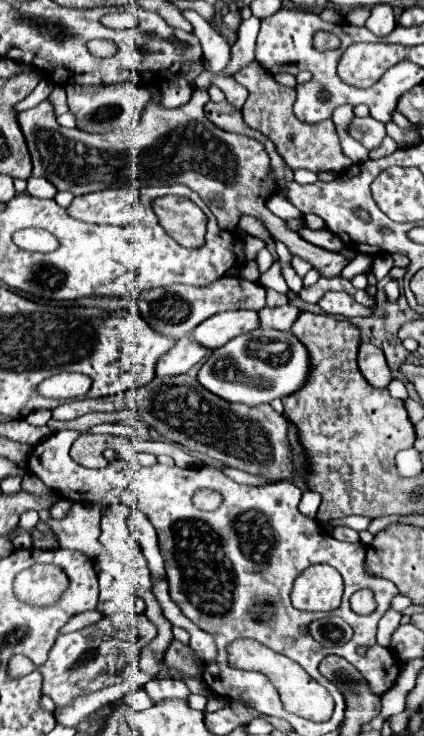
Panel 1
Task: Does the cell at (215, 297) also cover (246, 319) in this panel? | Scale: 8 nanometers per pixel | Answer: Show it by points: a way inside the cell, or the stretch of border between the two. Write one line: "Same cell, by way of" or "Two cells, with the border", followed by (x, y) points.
Two cells, with the border (189, 335), (196, 326), (199, 326), (201, 323), (204, 323), (204, 320), (216, 314), (225, 311), (259, 311)

